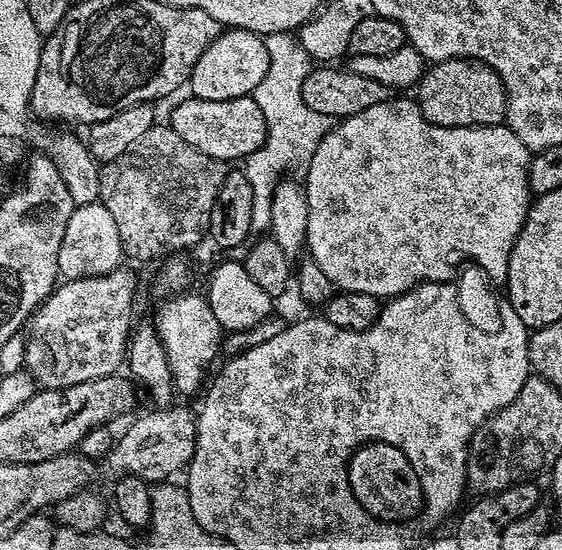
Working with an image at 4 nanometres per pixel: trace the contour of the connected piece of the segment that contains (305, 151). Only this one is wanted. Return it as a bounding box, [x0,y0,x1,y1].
[245,32,333,233]

